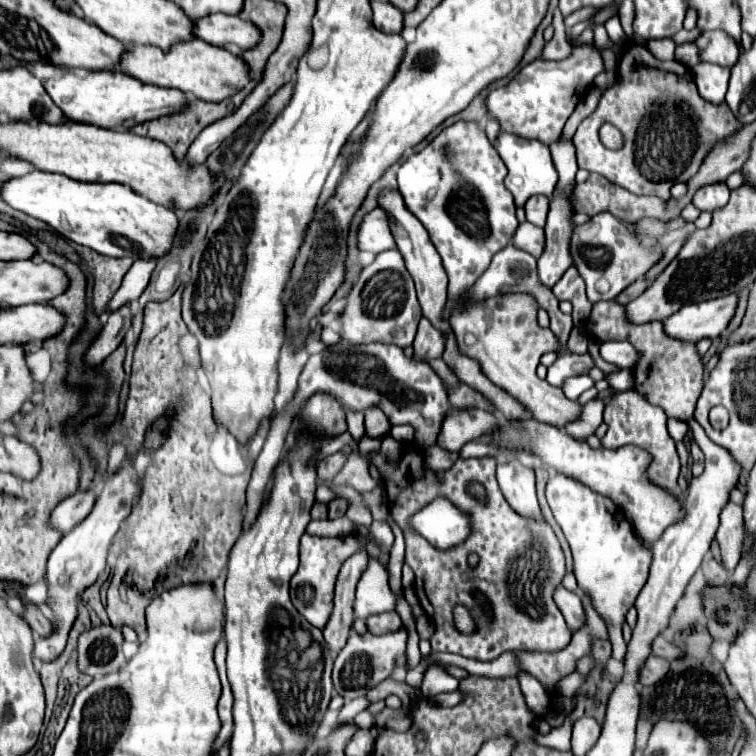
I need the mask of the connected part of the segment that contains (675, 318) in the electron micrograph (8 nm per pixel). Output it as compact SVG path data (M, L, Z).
M738 294L688 304L664 320L664 330L682 340L698 342L700 338L718 338L730 324L738 306Z

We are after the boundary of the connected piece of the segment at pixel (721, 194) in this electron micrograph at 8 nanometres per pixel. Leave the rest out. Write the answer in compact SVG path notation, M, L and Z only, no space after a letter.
M726 182L706 184L706 186L698 188L698 192L694 192L692 204L694 204L698 210L710 210L710 212L714 212L716 208L726 206L728 196L730 196L730 188L726 186Z

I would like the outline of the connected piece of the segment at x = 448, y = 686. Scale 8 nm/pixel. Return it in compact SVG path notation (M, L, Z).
M430 664L422 678L422 692L428 696L436 696L442 692L454 692L458 688L458 680L450 676L442 664Z

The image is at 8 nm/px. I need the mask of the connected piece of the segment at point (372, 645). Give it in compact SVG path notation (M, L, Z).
M402 626L396 632L382 634L382 636L376 636L370 632L352 634L334 662L334 670L332 670L334 692L346 700L352 700L352 698L364 696L370 688L378 686L382 680L390 678L392 670L396 668L396 660L406 654L406 642L408 642L408 628L406 626Z

